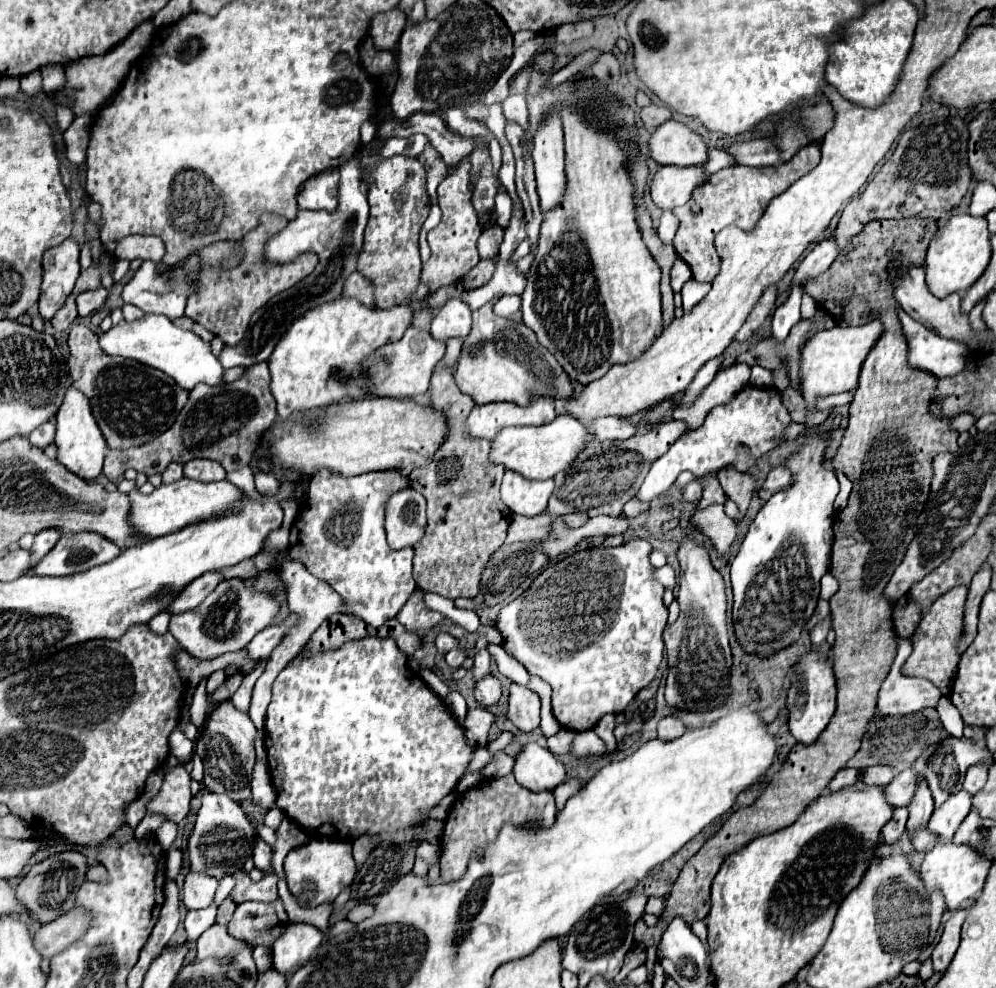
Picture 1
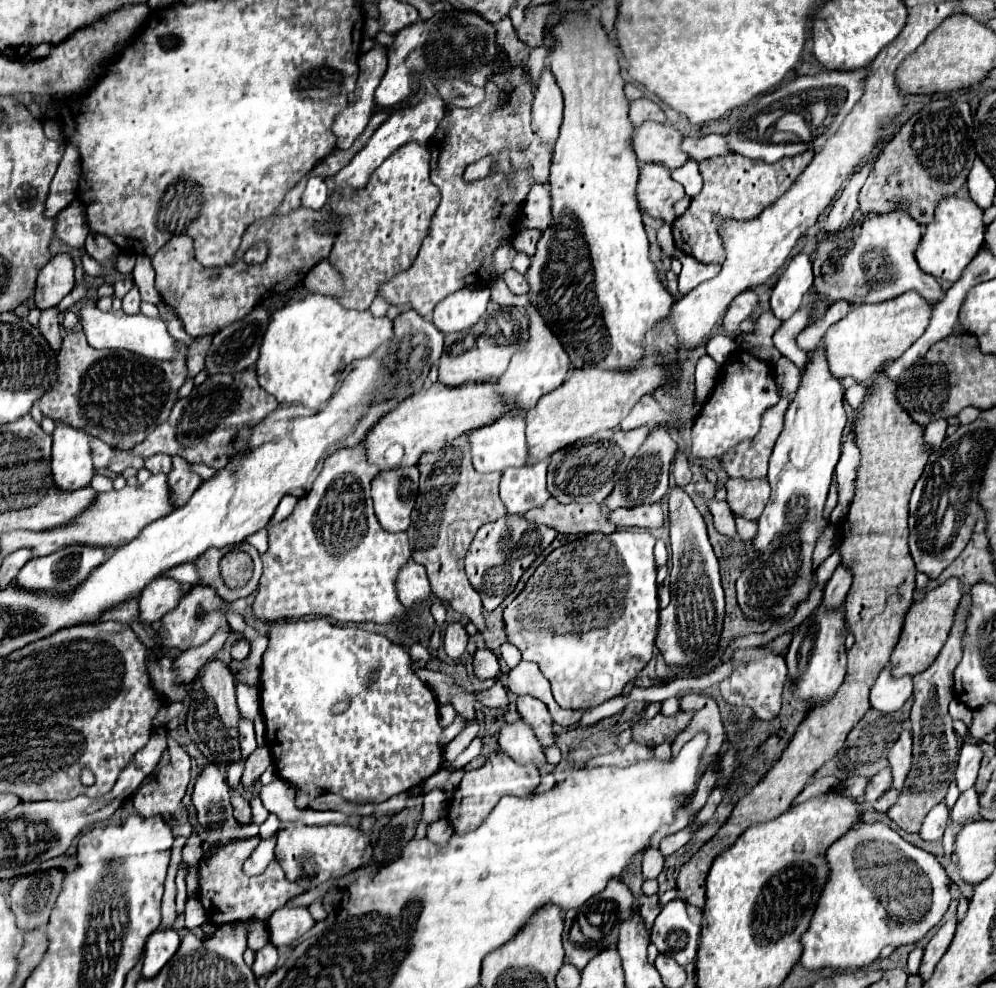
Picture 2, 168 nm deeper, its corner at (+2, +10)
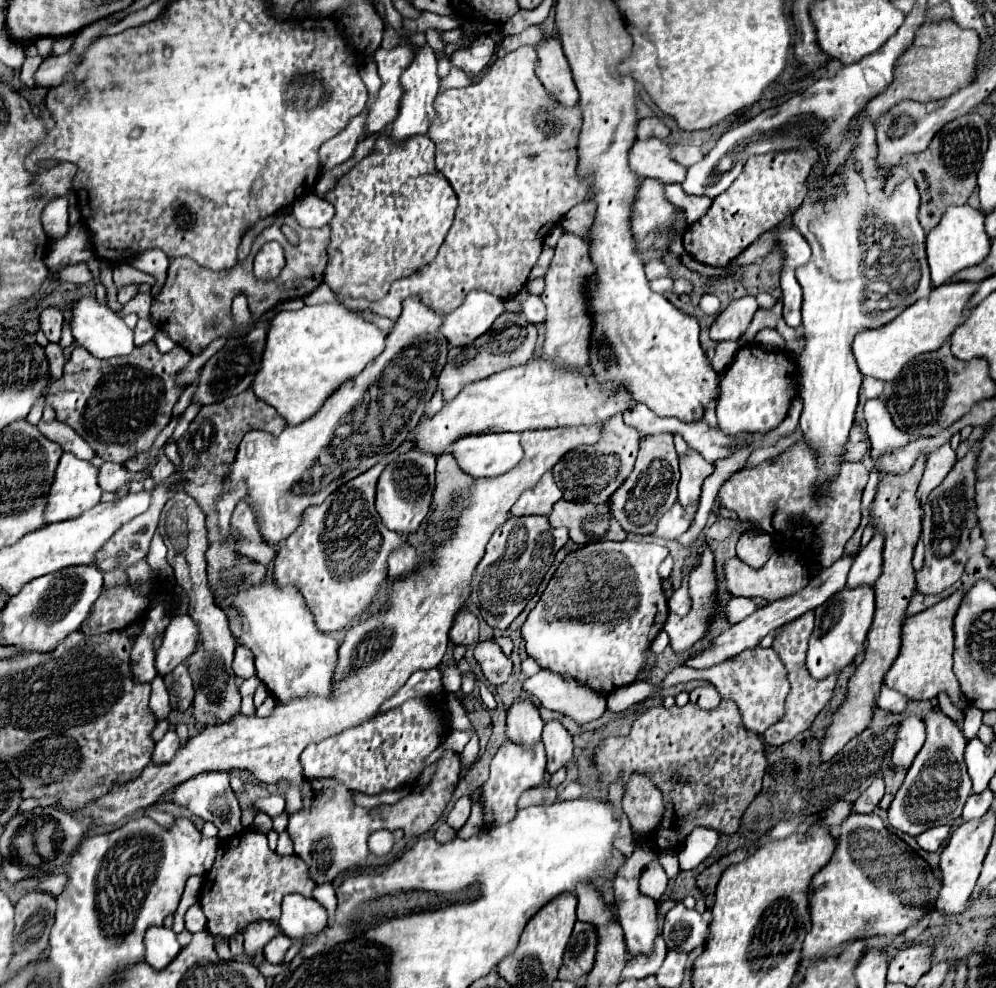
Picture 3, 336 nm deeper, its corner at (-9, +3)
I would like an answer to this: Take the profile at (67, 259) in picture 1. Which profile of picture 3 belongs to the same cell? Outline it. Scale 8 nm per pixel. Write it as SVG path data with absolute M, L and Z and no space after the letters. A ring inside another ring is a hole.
M48 306L48 308L42 310L42 314L40 314L40 328L44 330L44 334L46 334L46 338L50 342L58 342L60 340L62 324L64 324L64 312L62 312L62 308Z

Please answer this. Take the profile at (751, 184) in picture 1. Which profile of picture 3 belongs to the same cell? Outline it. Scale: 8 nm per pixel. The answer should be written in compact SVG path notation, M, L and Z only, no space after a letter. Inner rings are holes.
M814 148L748 158L738 180L716 196L710 210L684 232L686 252L706 266L726 266L760 234L776 226L788 212L802 204L808 194L808 176L818 160L820 152Z

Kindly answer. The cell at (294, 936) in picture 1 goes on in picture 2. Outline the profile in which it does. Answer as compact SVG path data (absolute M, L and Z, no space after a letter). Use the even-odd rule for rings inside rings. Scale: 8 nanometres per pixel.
M283 905L273 911L267 925L271 933L271 943L275 947L285 947L291 945L291 941L303 937L315 925L315 921L307 907Z

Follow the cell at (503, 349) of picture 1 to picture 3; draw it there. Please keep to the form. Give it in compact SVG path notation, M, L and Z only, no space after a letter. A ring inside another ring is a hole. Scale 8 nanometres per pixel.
M504 312L496 318L492 328L486 334L482 334L480 338L476 338L472 344L450 348L448 364L444 366L444 372L440 372L438 388L442 390L444 400L448 402L448 400L456 398L456 394L466 384L488 378L506 368L528 364L530 358L534 356L534 348L536 348L536 326L530 322L522 322L516 312ZM470 352L474 352L472 358L470 358Z

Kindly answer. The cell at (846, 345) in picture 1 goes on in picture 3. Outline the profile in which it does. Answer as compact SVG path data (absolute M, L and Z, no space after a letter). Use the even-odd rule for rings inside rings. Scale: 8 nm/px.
M948 282L944 286L934 288L930 298L918 300L912 306L908 306L892 322L880 328L858 332L852 342L852 352L860 374L884 382L894 380L900 374L900 370L910 360L914 360L914 356L942 346L946 338L954 332L954 328L960 326L970 314L970 310L964 312L964 308L968 308L968 296L972 296L972 292L976 292L976 286L972 282Z

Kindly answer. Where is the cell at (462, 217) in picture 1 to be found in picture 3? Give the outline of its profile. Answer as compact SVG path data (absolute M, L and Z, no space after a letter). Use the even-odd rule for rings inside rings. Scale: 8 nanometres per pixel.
M518 48L504 58L496 58L476 84L460 90L450 88L438 94L438 118L432 122L428 136L436 144L436 166L452 184L460 202L454 224L434 262L410 278L396 280L384 300L376 304L364 304L364 300L340 300L344 306L358 310L368 308L380 316L398 320L402 302L410 296L418 296L430 310L446 316L452 312L452 308L456 308L456 304L460 304L460 300L464 300L470 290L486 290L502 300L508 300L522 290L532 266L540 256L548 232L558 226L572 206L584 202L588 196L588 192L584 192L584 184L576 180L574 172L576 136L580 132L578 106L572 110L560 108L548 96L548 92L544 92L544 86L534 74L536 60L538 56L534 48ZM532 154L536 154L534 160L530 160Z

